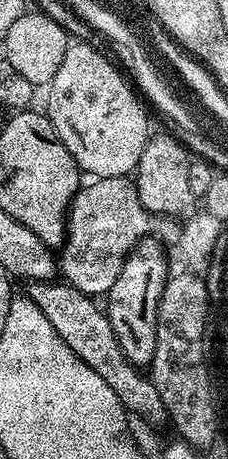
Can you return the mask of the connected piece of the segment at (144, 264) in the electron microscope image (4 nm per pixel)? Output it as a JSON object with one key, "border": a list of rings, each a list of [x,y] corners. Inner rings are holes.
{"border":[[[157,240],[141,241],[128,255],[124,267],[120,267],[116,281],[104,297],[106,318],[112,323],[112,331],[116,331],[120,351],[124,351],[127,359],[139,367],[148,367],[156,355],[156,327],[160,299],[170,277],[167,254],[167,250]]]}

